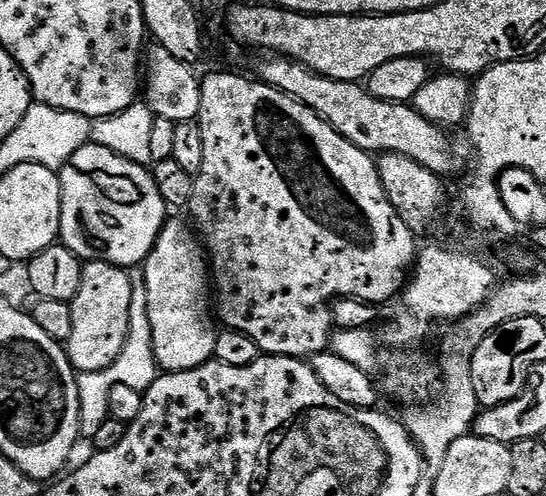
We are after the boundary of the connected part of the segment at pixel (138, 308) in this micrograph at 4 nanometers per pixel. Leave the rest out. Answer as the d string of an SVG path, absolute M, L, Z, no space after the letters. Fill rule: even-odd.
M136 278L132 282L132 297L130 298L130 330L122 354L118 354L116 361L106 370L82 372L76 377L80 402L81 437L93 438L97 434L98 428L108 420L110 392L114 390L115 385L131 386L133 390L145 393L148 391L148 387L156 381L157 375L158 365L152 349L152 327L146 302L146 282L142 278Z

